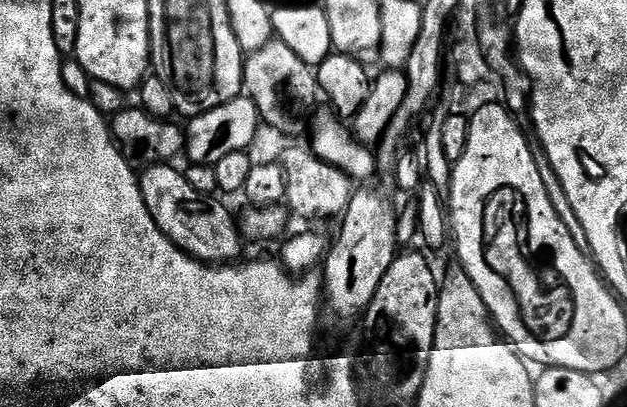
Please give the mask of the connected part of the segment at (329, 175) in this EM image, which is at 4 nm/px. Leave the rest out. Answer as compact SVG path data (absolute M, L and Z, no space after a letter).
M289 143L289 146L282 151L281 157L279 156L280 167L287 179L284 204L287 206L290 214L294 218L302 217L305 221L325 221L328 217L340 218L344 214L345 208L349 205L350 199L353 198L355 192L354 182L350 181L347 174L339 167L335 167L314 155L312 148L305 146L304 149L301 145L293 144L297 143Z

